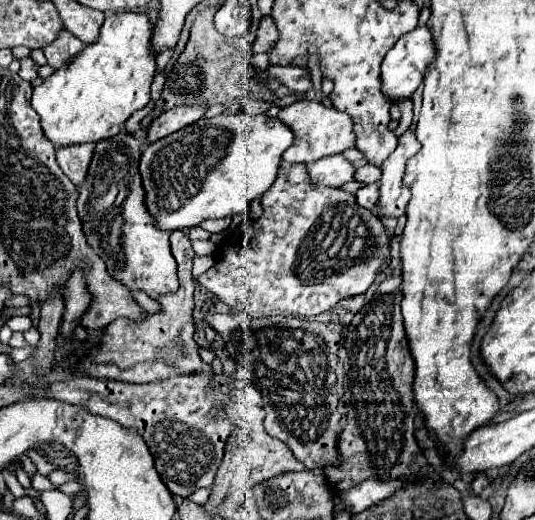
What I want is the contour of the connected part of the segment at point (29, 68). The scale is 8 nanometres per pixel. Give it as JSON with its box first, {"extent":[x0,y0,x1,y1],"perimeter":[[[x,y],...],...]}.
{"extent":[18,57,38,81],"perimeter":[[[24,57],[24,59],[20,59],[20,71],[18,71],[18,75],[22,77],[22,79],[26,79],[26,81],[34,81],[36,77],[38,77],[38,63],[34,63],[30,57]]]}

